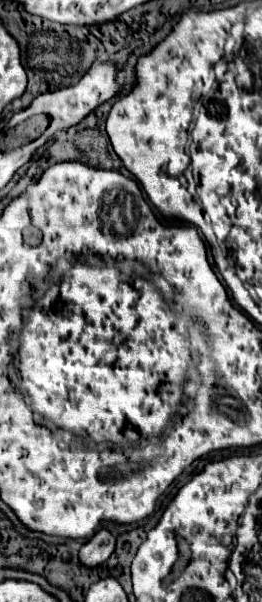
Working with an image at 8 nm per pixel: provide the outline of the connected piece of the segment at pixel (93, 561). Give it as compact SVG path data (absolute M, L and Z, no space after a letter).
M98 529L82 547L80 547L80 561L88 567L96 567L102 565L116 547L116 537L106 529Z

